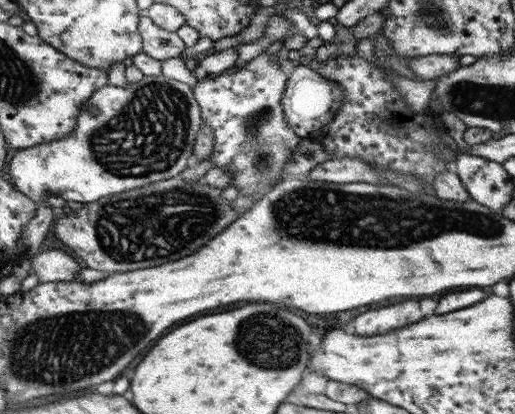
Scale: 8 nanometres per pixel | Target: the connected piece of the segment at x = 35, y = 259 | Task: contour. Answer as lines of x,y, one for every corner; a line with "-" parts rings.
59,248
44,249
29,259
32,271
38,275
40,283
79,280
79,262
76,262
66,251

